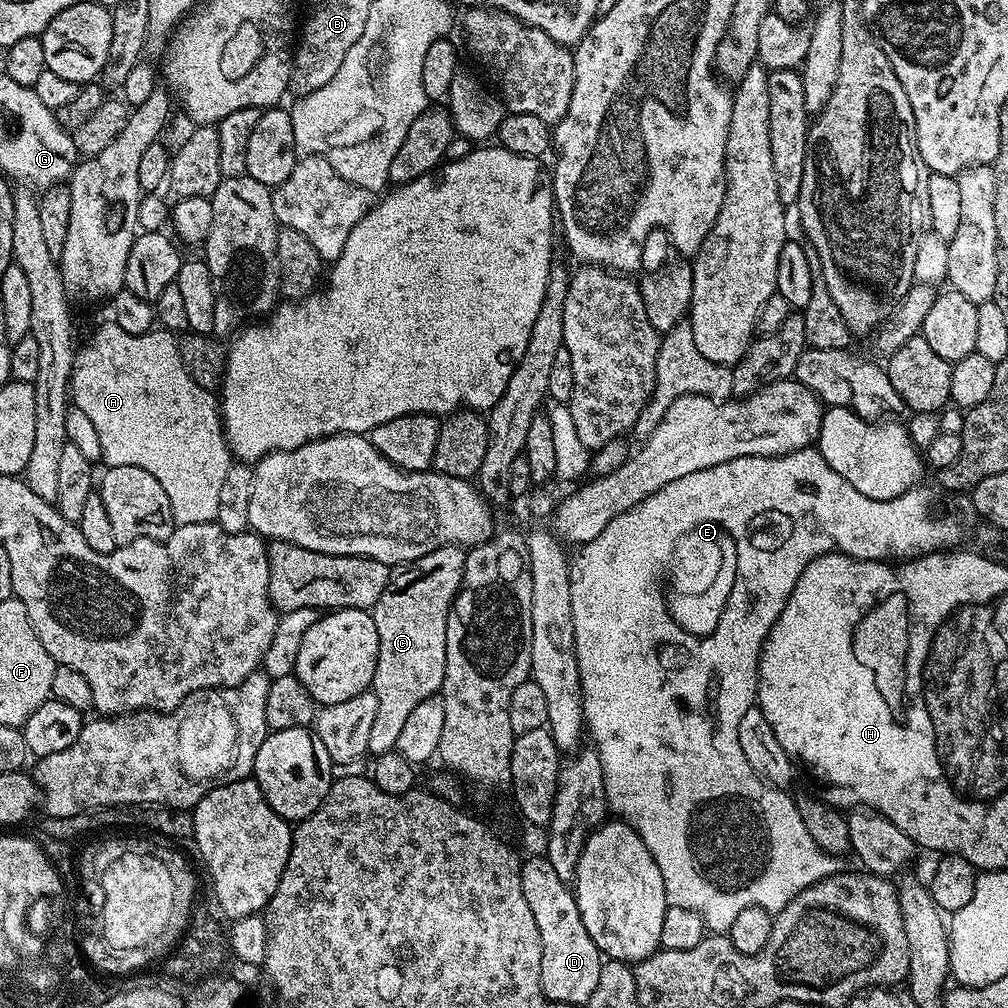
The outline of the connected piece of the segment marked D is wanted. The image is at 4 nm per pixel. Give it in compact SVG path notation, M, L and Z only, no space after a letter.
M547 855L532 856L520 865L522 874L522 894L526 894L526 903L534 913L534 922L538 922L538 934L542 934L542 970L540 981L544 991L544 999L554 1002L574 1002L577 1006L587 1005L590 994L594 994L594 986L598 986L598 974L602 963L602 954L586 931L582 923L582 914L578 914L576 893L570 887L569 881L558 878L554 866L550 866Z

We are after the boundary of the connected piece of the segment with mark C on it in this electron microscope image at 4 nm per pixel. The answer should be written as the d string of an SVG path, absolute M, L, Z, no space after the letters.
M447 544L413 560L391 577L382 598L370 609L378 629L378 662L370 691L378 698L378 711L370 725L368 752L373 757L396 747L406 718L426 698L443 689L446 674L446 626L464 573L463 547Z

